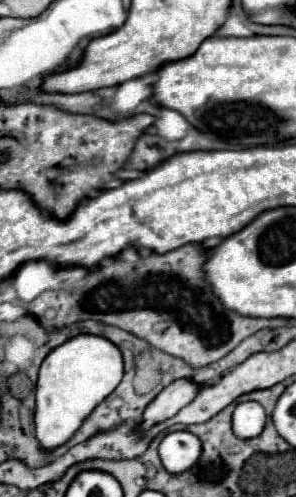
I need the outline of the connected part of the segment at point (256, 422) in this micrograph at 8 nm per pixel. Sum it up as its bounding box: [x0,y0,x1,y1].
[233,401,267,439]

